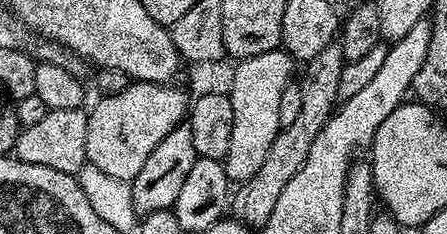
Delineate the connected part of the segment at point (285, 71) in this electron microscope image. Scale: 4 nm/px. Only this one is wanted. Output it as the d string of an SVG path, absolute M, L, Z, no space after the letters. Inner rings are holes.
M284 48L272 49L263 55L255 55L246 61L237 61L237 70L233 73L233 89L228 90L231 107L235 111L235 123L231 123L231 143L227 146L227 155L223 162L230 182L244 183L263 167L263 159L267 159L267 151L271 151L271 143L275 143L283 126L279 123L279 99L283 99L283 91L290 85L295 62Z

